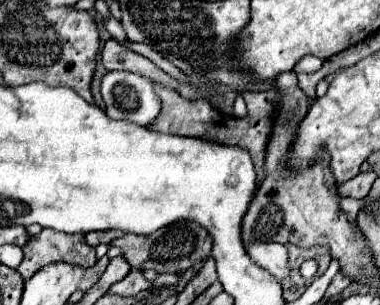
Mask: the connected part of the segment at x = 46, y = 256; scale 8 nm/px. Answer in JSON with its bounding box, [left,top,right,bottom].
[17,229,97,281]

